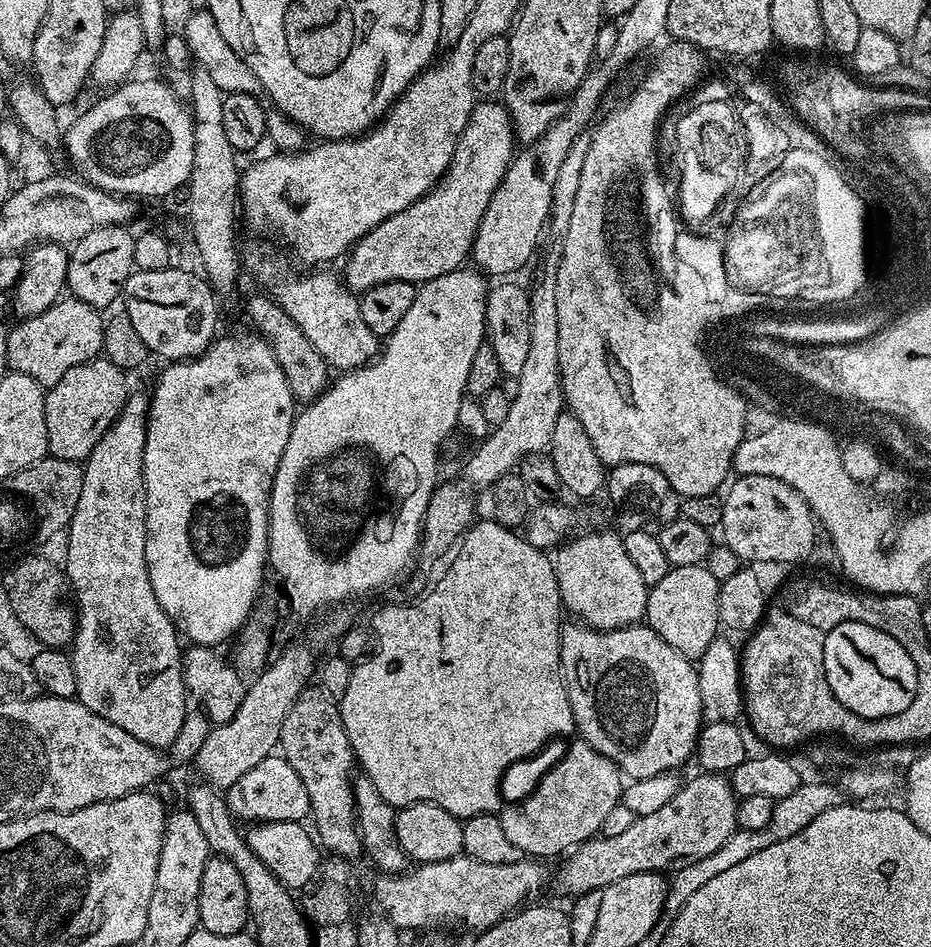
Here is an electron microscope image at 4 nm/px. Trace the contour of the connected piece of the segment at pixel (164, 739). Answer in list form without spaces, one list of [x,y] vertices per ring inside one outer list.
[[[133,391],[128,401],[122,406],[118,418],[102,434],[98,446],[83,461],[82,486],[74,497],[76,509],[74,518],[68,523],[68,549],[64,552],[62,567],[70,581],[71,591],[74,593],[74,607],[76,610],[76,637],[70,645],[70,655],[74,662],[74,678],[78,678],[76,696],[94,714],[102,714],[106,722],[114,722],[114,726],[122,726],[126,734],[134,734],[142,742],[161,750],[171,749],[172,743],[178,738],[178,730],[182,730],[182,722],[190,711],[190,693],[184,687],[184,662],[182,659],[182,640],[176,631],[172,619],[158,606],[158,598],[154,598],[154,586],[150,586],[150,574],[146,570],[146,502],[144,501],[144,451],[146,450],[146,430],[148,429],[148,406],[150,400],[147,395]]]

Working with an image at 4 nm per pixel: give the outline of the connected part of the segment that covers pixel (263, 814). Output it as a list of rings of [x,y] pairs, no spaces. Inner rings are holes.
[[[280,754],[270,755],[262,762],[258,762],[258,766],[246,771],[238,782],[227,788],[226,799],[229,810],[240,822],[252,820],[248,822],[269,824],[270,822],[303,821],[310,812],[310,798],[306,794],[306,786],[302,786],[302,778],[298,778],[298,774],[294,774],[294,766],[290,766],[290,762],[286,762],[283,755]]]

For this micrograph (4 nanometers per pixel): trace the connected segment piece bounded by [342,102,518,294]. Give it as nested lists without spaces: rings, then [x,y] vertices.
[[[477,103],[472,109],[466,130],[462,130],[458,138],[454,158],[440,177],[440,181],[418,202],[386,218],[381,224],[374,226],[374,230],[370,230],[352,245],[343,261],[343,264],[345,263],[344,272],[342,271],[343,283],[357,294],[391,280],[401,280],[407,284],[419,286],[426,280],[433,280],[442,274],[450,274],[461,267],[469,259],[472,243],[478,234],[478,226],[482,222],[482,214],[486,214],[486,206],[490,206],[490,198],[494,190],[498,190],[517,148],[518,141],[512,130],[512,119],[509,118],[508,109],[503,103]]]

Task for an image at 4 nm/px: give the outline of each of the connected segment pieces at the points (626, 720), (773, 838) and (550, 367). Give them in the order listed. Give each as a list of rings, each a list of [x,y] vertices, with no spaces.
[[[576,622],[568,623],[560,629],[560,675],[563,676],[564,688],[568,691],[570,710],[574,714],[579,739],[585,740],[594,750],[598,750],[598,754],[610,758],[610,762],[614,762],[621,773],[632,780],[645,780],[672,774],[677,771],[675,768],[682,767],[687,760],[691,761],[696,750],[696,739],[700,737],[704,713],[700,693],[700,674],[694,667],[693,661],[680,652],[674,651],[666,642],[662,642],[662,638],[658,638],[656,631],[647,626],[629,626],[615,628],[609,632],[597,632],[595,628],[581,626]]]
[[[800,783],[798,790],[794,790],[794,794],[789,794],[786,798],[776,801],[774,814],[762,830],[738,830],[733,836],[726,838],[726,842],[722,842],[722,847],[714,850],[714,854],[698,862],[690,862],[690,866],[677,868],[668,880],[665,909],[679,910],[682,906],[686,906],[686,898],[691,898],[701,886],[706,886],[710,878],[722,874],[725,870],[730,870],[730,866],[738,866],[738,862],[750,858],[750,854],[758,854],[758,850],[766,850],[766,846],[774,842],[794,838],[794,834],[798,834],[798,830],[806,830],[806,826],[810,826],[810,822],[814,822],[818,814],[826,814],[826,810],[834,810],[838,805],[845,803],[845,793],[835,783],[832,784]]]
[[[550,258],[528,294],[532,311],[530,350],[518,378],[518,394],[510,400],[510,414],[506,414],[503,422],[491,429],[486,439],[479,441],[477,448],[480,449],[464,464],[463,483],[473,489],[491,489],[492,484],[513,471],[526,454],[545,451],[550,442],[550,434],[554,434],[558,414],[565,411],[564,388],[560,385],[558,362],[558,294],[554,290],[555,285],[556,260]]]

